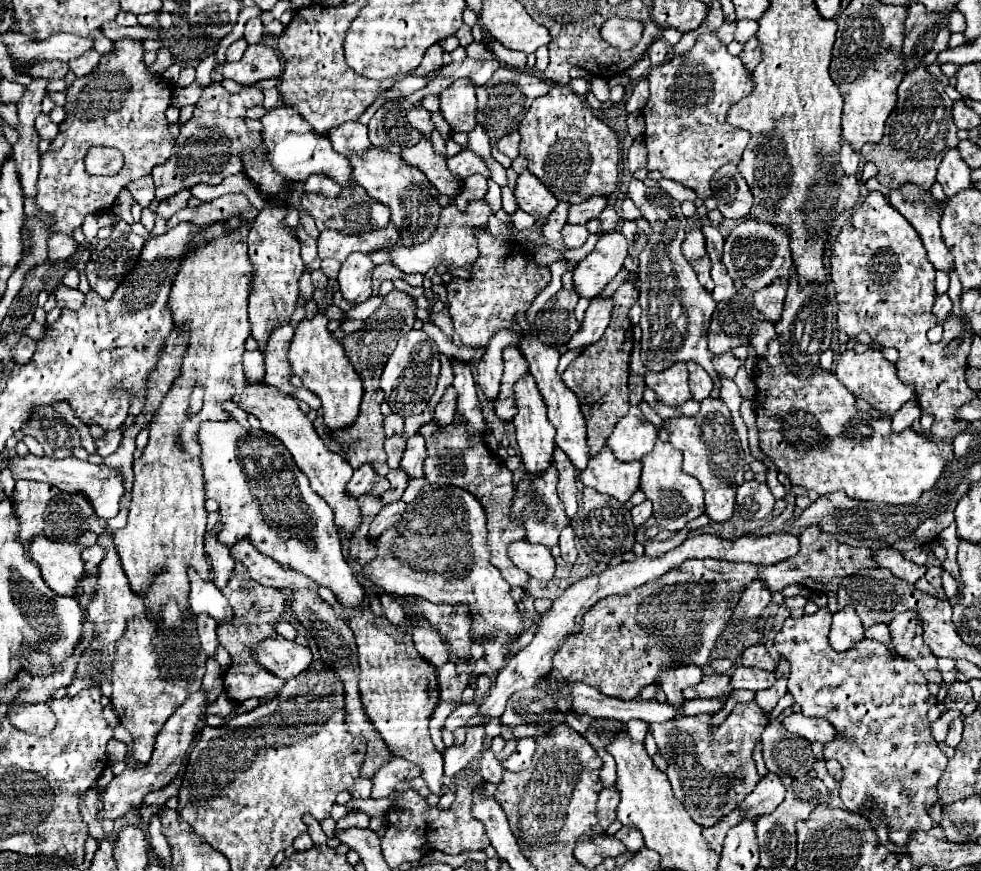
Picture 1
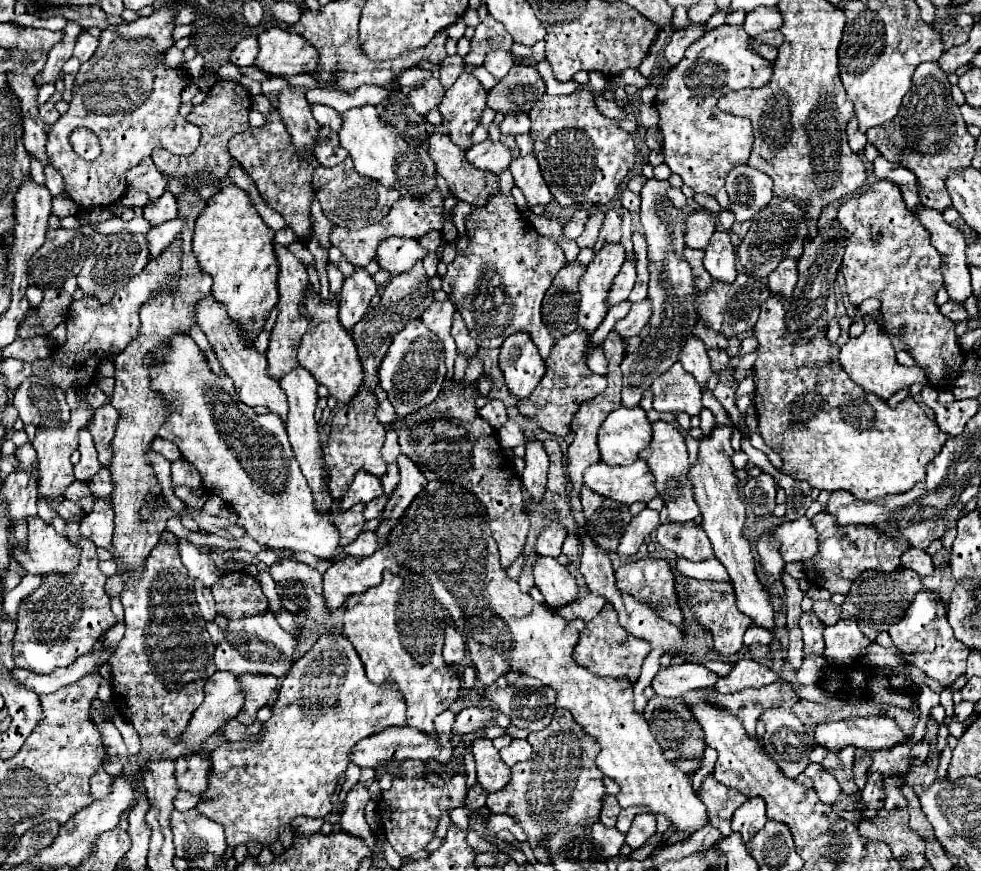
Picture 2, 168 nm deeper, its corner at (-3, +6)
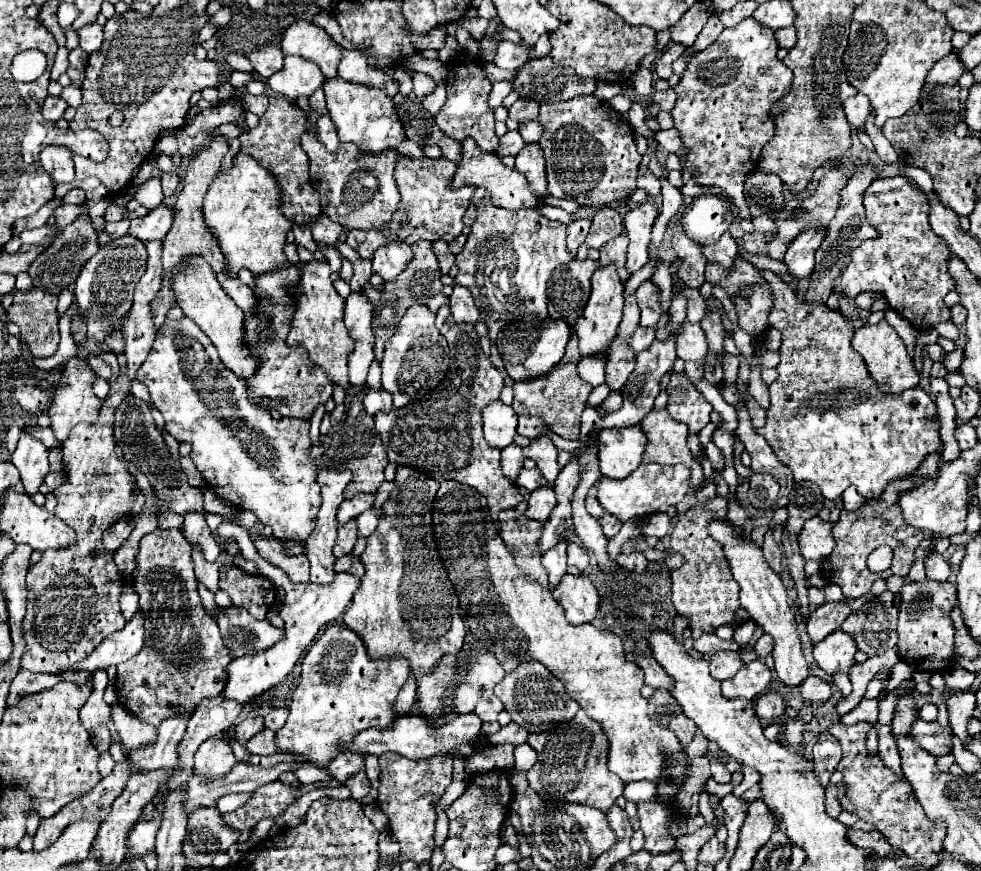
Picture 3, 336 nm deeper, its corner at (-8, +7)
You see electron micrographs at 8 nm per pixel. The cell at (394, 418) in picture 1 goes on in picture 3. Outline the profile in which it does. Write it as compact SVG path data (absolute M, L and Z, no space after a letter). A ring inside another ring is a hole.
M371 387L365 393L363 405L365 405L369 415L375 415L377 411L391 411L393 409L391 395L387 391L383 391L383 389L371 389Z

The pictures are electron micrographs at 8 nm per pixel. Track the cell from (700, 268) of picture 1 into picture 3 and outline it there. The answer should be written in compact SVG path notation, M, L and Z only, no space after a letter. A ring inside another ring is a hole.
M675 233L671 237L671 247L675 249L677 257L683 261L683 265L679 269L679 279L687 287L699 289L705 281L703 273L705 273L705 265L707 265L705 255L701 253L701 245L691 241L685 233Z

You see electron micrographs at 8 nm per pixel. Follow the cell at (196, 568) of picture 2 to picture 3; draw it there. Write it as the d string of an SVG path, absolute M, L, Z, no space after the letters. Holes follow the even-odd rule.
M189 513L185 515L185 537L191 541L191 543L197 543L201 549L203 549L203 555L207 561L215 561L217 555L221 553L221 547L219 543L215 541L213 533L209 531L207 523L205 523L205 513Z

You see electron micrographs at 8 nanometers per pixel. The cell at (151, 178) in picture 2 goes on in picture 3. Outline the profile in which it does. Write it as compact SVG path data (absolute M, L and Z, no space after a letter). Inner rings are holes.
M155 167L155 175L161 175L161 183L163 183L163 195L165 197L171 197L175 191L177 191L177 185L179 185L179 177L177 175L171 175L171 173L163 173Z

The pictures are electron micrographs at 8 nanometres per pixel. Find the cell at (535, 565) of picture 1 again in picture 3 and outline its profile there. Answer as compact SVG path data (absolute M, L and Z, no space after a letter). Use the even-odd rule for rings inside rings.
M565 575L561 587L553 587L553 595L563 605L571 625L591 623L599 615L599 593L589 577Z

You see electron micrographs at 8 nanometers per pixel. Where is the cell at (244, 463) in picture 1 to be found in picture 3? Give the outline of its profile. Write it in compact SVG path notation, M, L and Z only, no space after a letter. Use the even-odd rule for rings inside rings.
M189 317L181 321L167 319L159 327L153 349L137 371L137 381L147 385L153 405L165 417L169 435L177 441L191 443L191 459L203 479L205 475L209 477L209 487L215 493L231 501L237 509L253 511L261 523L273 527L275 539L307 539L311 535L321 507L321 491L317 485L317 467L309 455L309 421L293 417L275 421L269 411L253 407L245 395L245 383L221 363L209 337Z

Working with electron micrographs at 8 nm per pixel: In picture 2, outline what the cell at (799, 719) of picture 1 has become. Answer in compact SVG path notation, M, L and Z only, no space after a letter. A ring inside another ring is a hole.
M888 716L850 718L850 720L824 720L814 726L814 740L828 750L840 750L846 746L886 750L900 744L900 728Z

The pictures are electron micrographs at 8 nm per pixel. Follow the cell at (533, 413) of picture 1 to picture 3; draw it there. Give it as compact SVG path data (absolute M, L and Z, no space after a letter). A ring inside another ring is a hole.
M539 487L531 493L529 501L527 501L527 517L533 519L533 521L539 521L539 523L545 523L551 515L551 511L555 509L557 505L557 499L555 499L555 491L549 489L549 487Z

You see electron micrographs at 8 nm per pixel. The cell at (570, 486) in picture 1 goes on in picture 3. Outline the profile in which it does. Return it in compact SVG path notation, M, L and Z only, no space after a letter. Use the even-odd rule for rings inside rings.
M541 435L541 437L533 439L527 447L523 447L523 455L527 459L533 459L549 481L557 479L557 475L561 471L557 465L557 447L553 445L553 441L547 435Z

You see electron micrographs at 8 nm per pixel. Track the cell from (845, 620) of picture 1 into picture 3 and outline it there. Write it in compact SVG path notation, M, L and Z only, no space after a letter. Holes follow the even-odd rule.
M835 631L827 635L823 641L815 643L813 657L825 673L847 673L851 669L853 655L857 653L857 645L853 643L851 635L845 635L845 631Z

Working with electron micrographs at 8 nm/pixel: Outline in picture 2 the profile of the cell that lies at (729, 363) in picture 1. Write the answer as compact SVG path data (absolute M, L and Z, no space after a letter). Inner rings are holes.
M700 320L700 324L696 326L696 332L694 336L698 336L700 340L704 340L704 346L708 350L714 350L714 348L720 348L720 350L726 350L728 348L728 340L724 336L720 336L720 332L712 332L708 328L704 328L704 322Z

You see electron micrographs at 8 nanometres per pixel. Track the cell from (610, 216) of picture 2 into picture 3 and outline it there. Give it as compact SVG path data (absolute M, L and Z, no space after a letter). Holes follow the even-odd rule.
M619 235L617 239L609 241L605 247L601 247L601 257L599 257L599 267L607 267L607 265L615 265L621 283L625 285L629 279L629 271L625 269L625 253L627 253L627 243L629 239L625 239L625 235Z

